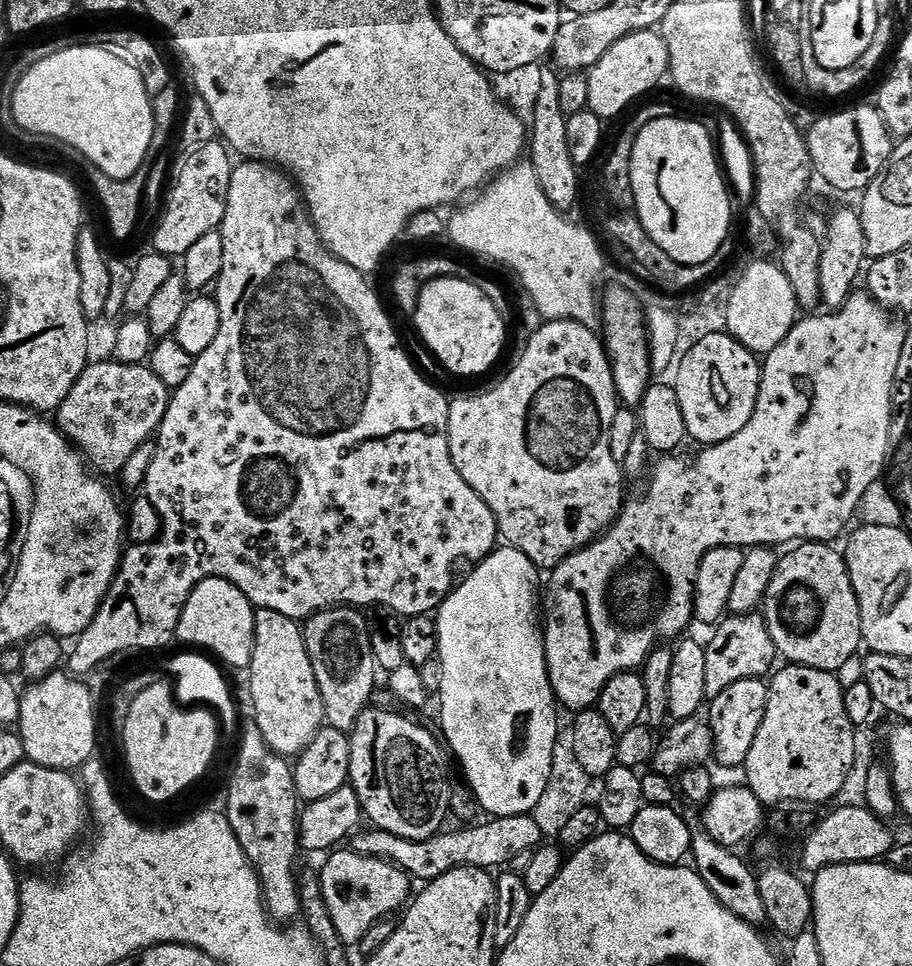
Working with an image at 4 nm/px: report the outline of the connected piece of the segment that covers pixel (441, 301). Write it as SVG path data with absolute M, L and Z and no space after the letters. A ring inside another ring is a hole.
M453 276L431 280L420 292L414 319L425 346L456 376L480 376L483 372L490 371L499 362L500 355L504 352L505 317L501 316L498 310L494 310L490 298L486 298L486 294L478 290L478 286L465 280Z

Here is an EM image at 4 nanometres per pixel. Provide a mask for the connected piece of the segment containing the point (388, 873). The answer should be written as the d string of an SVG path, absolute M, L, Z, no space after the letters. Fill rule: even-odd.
M351 850L340 851L333 851L328 856L330 858L325 862L324 869L318 872L318 879L325 898L325 908L330 912L341 942L356 946L377 920L391 917L394 914L391 912L399 913L409 903L410 878L387 860L363 856Z

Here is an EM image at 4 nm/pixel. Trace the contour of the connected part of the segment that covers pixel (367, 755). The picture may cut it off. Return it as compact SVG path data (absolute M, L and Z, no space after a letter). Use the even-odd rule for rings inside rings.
M369 706L356 719L348 742L350 746L348 784L357 792L358 802L361 803L361 810L369 825L407 840L428 840L445 827L444 819L449 819L450 816L448 810L450 779L448 780L448 772L444 769L445 749L441 741L437 740L422 725L415 724L414 721L407 720L396 712L387 712L384 708Z

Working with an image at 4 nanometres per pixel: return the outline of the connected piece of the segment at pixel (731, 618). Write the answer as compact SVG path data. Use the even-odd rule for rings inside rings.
M756 612L725 615L724 619L715 625L713 632L716 633L706 640L705 647L705 690L709 697L722 694L722 690L726 690L726 686L734 686L734 682L764 678L773 671L778 653L763 615Z

